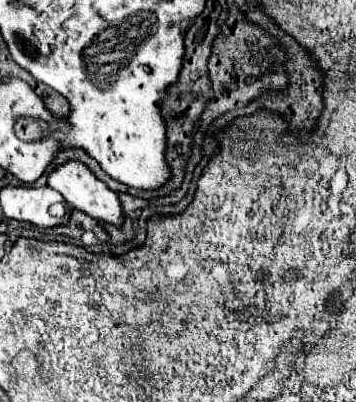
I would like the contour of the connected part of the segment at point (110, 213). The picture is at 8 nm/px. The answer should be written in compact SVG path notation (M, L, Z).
M75 160L65 162L55 172L49 174L47 184L53 186L53 190L57 190L69 202L69 206L73 210L81 210L83 214L87 214L87 216L91 216L91 218L95 218L99 222L105 222L105 224L113 224L117 228L123 226L125 216L123 216L123 208L121 208L121 202L119 202L117 192L109 190L99 178L95 178L93 172L85 164L75 162Z

